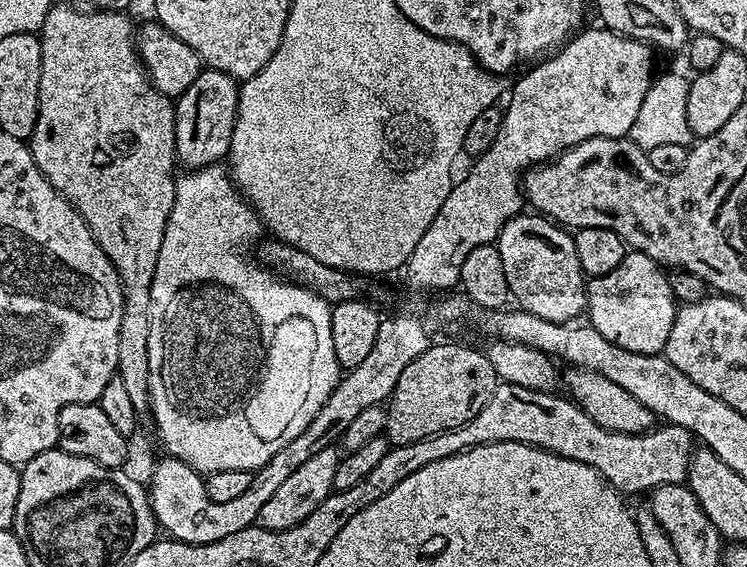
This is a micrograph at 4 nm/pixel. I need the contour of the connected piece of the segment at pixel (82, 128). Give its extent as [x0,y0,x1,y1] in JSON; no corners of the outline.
[30,2,178,418]

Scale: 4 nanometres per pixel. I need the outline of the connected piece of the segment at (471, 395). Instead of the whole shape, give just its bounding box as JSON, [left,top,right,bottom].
[383,343,498,445]

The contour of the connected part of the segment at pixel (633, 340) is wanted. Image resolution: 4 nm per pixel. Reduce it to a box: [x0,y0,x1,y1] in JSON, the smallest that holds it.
[586,251,678,356]

